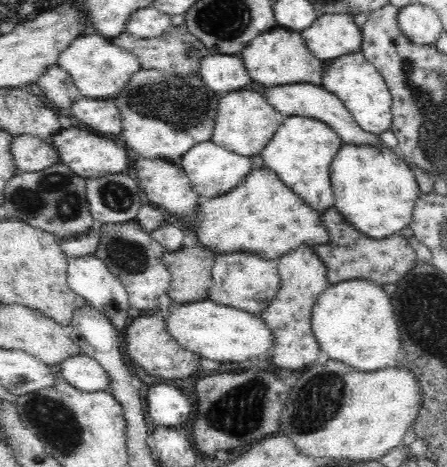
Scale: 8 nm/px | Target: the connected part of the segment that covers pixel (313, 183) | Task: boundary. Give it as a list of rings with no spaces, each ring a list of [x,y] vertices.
[[[288,116],[261,150],[260,156],[264,167],[275,173],[286,188],[301,196],[301,200],[311,210],[323,213],[334,207],[330,165],[342,145],[341,138],[327,122],[303,116]]]

